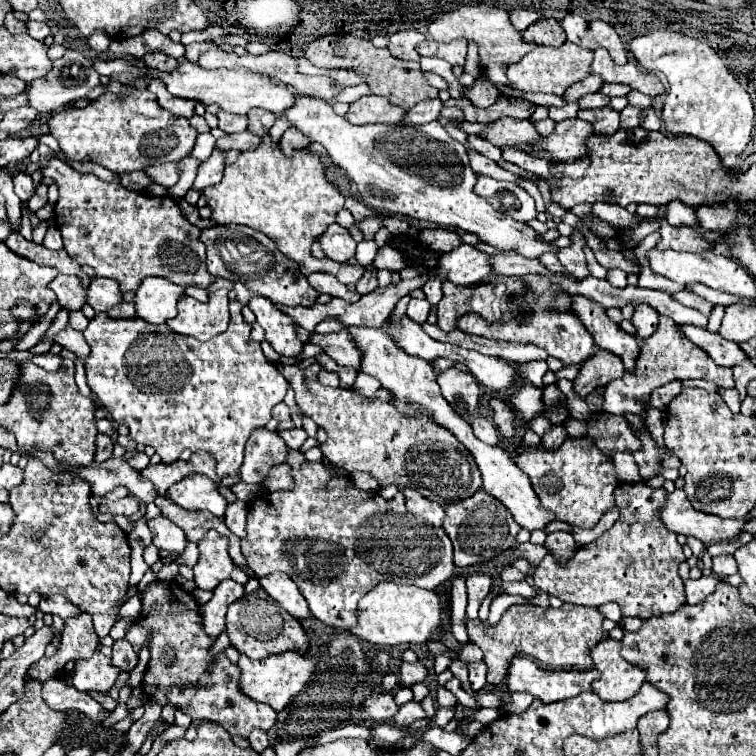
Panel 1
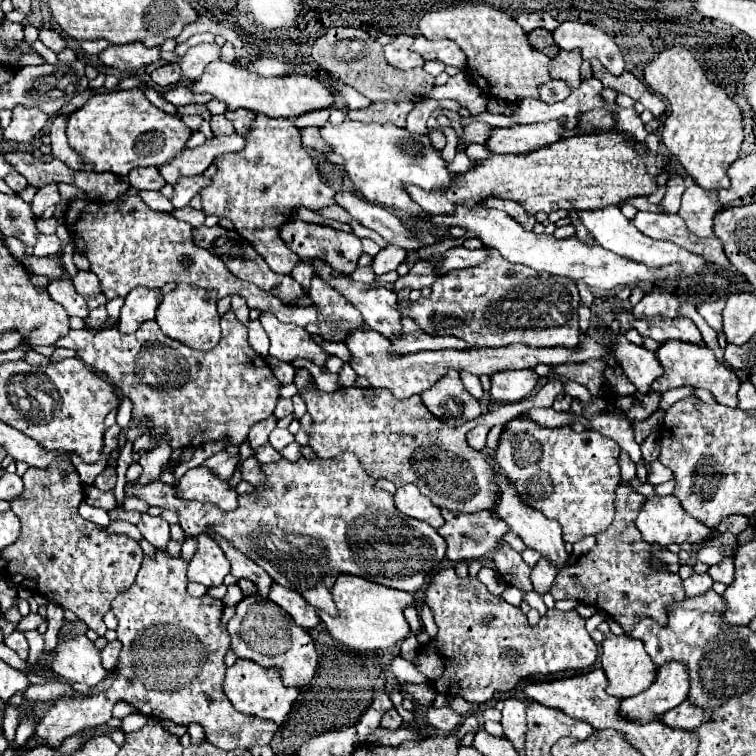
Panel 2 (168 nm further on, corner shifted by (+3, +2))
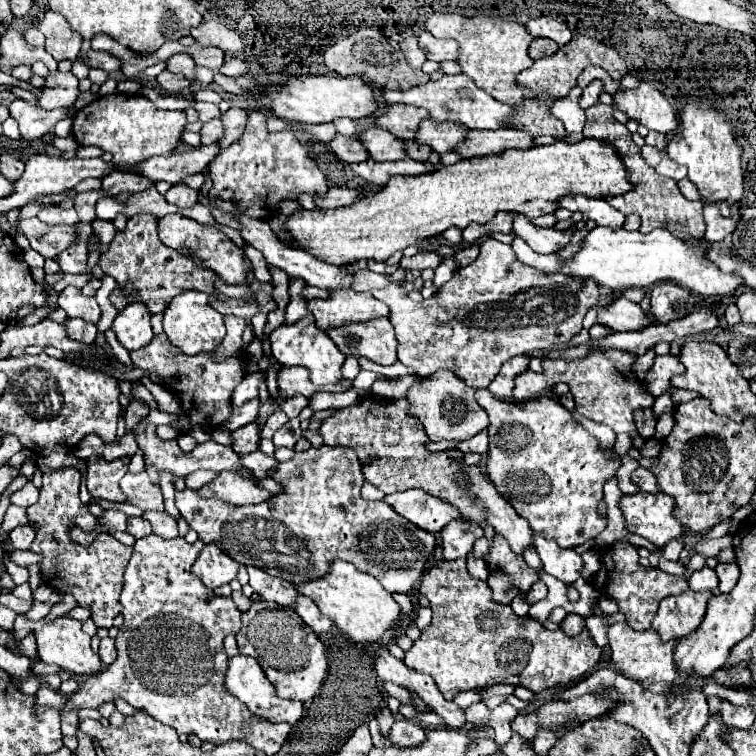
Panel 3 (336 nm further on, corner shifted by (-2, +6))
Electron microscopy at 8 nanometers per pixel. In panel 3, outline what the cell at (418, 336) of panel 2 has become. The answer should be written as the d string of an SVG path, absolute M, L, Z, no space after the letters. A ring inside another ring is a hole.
M389 318L329 330L329 336L345 356L365 356L385 366L397 362L397 338Z

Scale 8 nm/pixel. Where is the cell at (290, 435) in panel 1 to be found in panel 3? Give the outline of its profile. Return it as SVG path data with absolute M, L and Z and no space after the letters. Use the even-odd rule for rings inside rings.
M293 418L289 420L283 428L279 428L273 436L273 442L275 442L275 448L281 448L281 446L295 446L297 440L303 436L303 430L299 428L299 418Z

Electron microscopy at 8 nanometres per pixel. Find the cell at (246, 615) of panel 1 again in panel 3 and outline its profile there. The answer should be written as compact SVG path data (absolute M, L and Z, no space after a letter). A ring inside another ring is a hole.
M257 600L247 612L243 612L241 622L243 626L237 634L239 654L259 660L269 682L275 684L277 694L281 698L293 698L301 702L315 696L327 674L325 648L317 634L297 616L297 612L275 602Z

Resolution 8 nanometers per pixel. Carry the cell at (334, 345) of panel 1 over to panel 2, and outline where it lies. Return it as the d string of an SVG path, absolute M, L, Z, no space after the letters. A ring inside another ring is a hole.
M356 330L352 336L344 340L344 344L352 352L350 366L360 374L366 376L372 388L386 388L390 390L396 398L410 398L414 394L422 394L424 390L432 388L434 382L438 382L448 370L468 370L470 374L476 376L492 376L500 370L528 370L534 368L536 364L548 364L548 366L558 366L564 362L586 362L590 358L604 358L610 354L612 340L610 338L584 338L576 350L564 350L564 346L556 346L552 350L536 350L524 344L512 344L504 348L468 348L468 350L428 350L428 352L418 352L418 354L408 354L408 356L392 356L388 352L390 340L384 338L378 332L372 330Z

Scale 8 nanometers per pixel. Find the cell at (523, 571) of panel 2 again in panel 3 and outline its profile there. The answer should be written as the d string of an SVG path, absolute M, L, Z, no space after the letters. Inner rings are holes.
M495 534L493 548L485 554L485 562L491 570L487 584L491 586L497 602L509 604L515 596L525 594L531 584L539 580L539 574L509 548L509 542L501 534Z

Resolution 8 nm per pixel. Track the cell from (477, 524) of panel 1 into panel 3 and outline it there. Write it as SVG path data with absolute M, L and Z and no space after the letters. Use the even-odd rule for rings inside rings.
M453 520L439 532L439 536L443 542L445 560L457 560L465 558L471 552L475 540L483 538L483 528L467 520Z

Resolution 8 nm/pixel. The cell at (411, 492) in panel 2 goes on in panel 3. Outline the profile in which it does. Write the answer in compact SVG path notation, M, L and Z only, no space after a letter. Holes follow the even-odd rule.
M411 488L405 492L395 492L383 498L391 504L405 520L415 522L423 530L437 534L451 520L461 520L461 514L449 502L427 494L421 488Z

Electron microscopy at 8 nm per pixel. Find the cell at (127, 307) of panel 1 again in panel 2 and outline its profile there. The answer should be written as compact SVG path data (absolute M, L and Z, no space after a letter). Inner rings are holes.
M98 306L96 310L90 310L88 318L84 320L84 328L94 328L94 330L100 330L104 326L104 322L108 320L108 314L106 314L106 306Z

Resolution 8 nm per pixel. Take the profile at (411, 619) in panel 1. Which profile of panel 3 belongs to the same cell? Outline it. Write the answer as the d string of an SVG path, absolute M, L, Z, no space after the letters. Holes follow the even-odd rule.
M335 560L329 574L325 574L319 580L297 586L297 590L313 598L319 610L355 642L377 642L383 636L383 632L395 628L401 618L399 604L377 580L371 574L359 572L353 564L343 560Z

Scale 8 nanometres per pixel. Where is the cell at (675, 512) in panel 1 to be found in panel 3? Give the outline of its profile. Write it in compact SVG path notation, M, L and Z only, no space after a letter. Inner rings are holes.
M637 492L633 496L623 496L619 508L625 516L627 530L647 538L657 548L665 548L667 542L681 538L687 530L673 514L673 498L663 492Z

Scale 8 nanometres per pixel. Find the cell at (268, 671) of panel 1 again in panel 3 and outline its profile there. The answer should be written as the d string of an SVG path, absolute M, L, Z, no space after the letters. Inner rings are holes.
M235 656L235 658L229 658L229 670L225 674L225 686L227 690L237 696L243 704L247 704L247 708L269 720L269 722L287 722L287 724L295 724L301 714L303 714L303 704L301 702L295 702L295 700L283 700L277 696L277 690L275 686L265 678L265 672L261 670L257 658L247 658L247 656Z

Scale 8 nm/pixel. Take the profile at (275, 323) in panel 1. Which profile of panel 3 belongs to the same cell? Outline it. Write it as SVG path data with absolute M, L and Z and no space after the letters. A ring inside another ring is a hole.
M311 314L297 320L295 324L281 324L271 332L269 342L271 342L271 352L279 364L309 368L313 384L317 386L335 384L341 378L341 364L345 360L345 354L333 344L333 340L325 332L317 330L317 324L313 322Z

